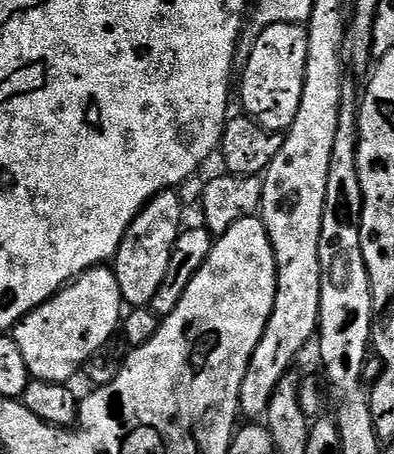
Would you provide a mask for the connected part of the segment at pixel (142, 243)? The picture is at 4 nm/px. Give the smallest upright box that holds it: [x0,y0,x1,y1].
[113,190,185,308]

